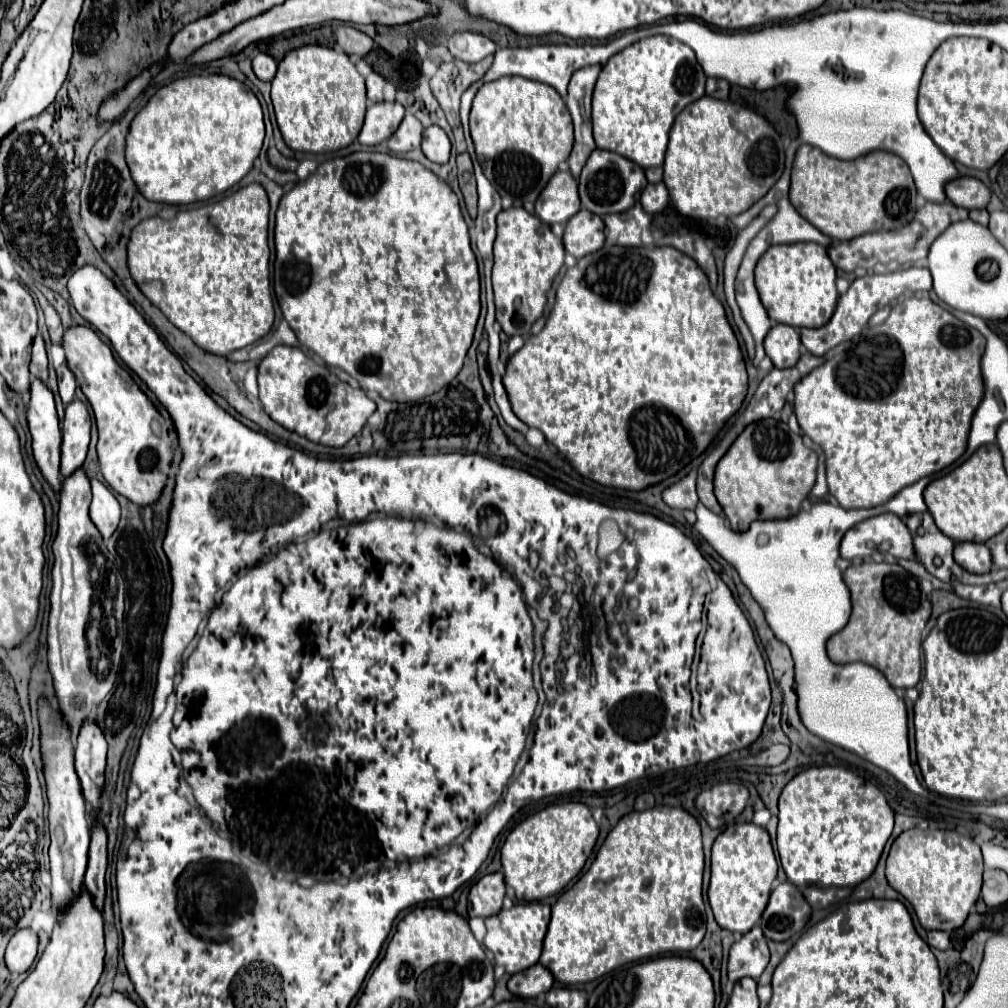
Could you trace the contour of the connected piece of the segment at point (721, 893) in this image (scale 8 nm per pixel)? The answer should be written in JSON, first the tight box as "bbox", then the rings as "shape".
{"bbox":[708,823,778,933],"shape":[[[732,823],[726,827],[712,847],[712,877],[708,887],[708,901],[718,925],[734,933],[748,933],[766,909],[776,873],[778,863],[764,827],[754,823]]]}

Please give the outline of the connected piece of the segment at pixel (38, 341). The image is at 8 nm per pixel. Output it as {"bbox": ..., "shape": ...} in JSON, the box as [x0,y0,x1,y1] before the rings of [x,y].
{"bbox":[30,333,48,381],"shape":[[[38,333],[32,345],[32,361],[30,361],[30,373],[34,377],[40,377],[42,381],[48,381],[48,359],[46,359],[46,349],[44,349],[44,339]]]}

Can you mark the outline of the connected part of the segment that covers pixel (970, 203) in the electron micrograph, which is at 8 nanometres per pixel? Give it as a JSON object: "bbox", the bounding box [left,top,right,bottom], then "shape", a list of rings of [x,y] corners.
{"bbox":[946,177,992,209],"shape":[[[958,177],[946,185],[946,197],[964,209],[986,209],[992,191],[974,177]]]}

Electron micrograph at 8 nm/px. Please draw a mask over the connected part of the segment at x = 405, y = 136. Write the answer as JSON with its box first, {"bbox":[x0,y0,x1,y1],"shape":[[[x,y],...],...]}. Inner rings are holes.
{"bbox":[388,113,422,153],"shape":[[[406,113],[400,127],[396,129],[396,133],[388,139],[388,147],[392,153],[408,153],[420,147],[422,143],[422,123],[412,115]]]}

